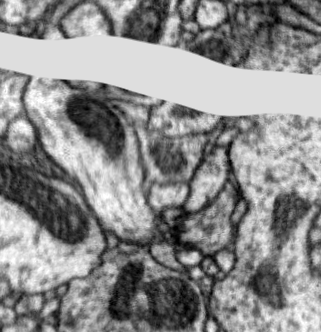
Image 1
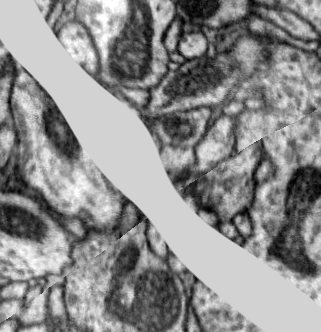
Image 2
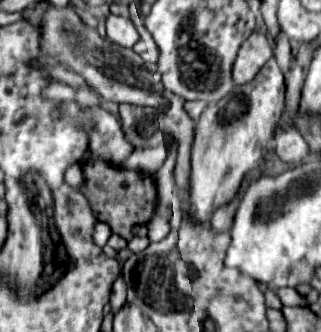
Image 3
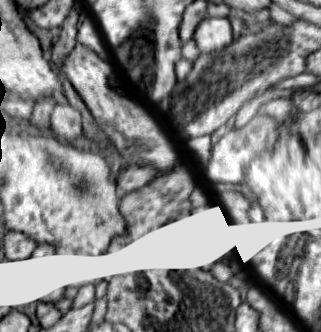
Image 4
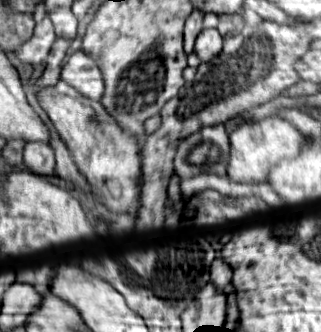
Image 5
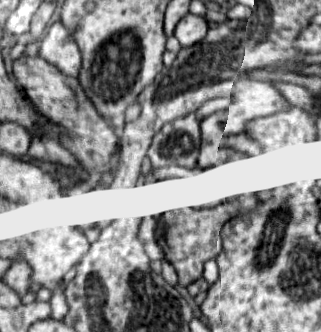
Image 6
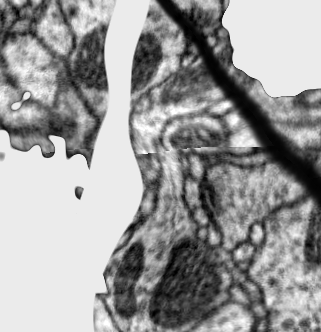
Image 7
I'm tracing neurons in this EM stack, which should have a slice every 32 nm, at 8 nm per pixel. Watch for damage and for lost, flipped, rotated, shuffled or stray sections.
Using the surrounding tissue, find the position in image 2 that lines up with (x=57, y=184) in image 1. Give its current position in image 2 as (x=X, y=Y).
(x=14, y=197)

